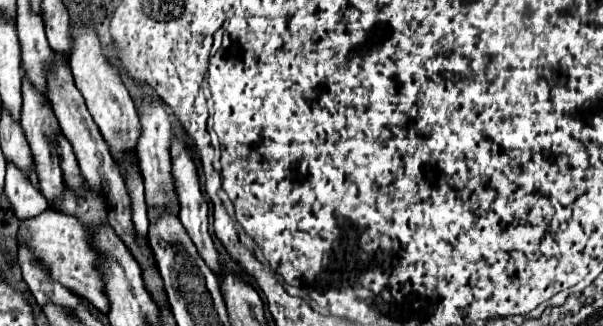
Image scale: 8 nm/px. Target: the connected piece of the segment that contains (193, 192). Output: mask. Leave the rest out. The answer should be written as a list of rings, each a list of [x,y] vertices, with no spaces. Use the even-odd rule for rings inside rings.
[[[172,138],[170,154],[172,154],[172,174],[174,174],[174,180],[176,180],[178,198],[180,198],[180,222],[182,222],[182,226],[186,226],[186,232],[190,234],[198,254],[202,254],[202,260],[210,266],[210,270],[214,270],[216,278],[220,278],[222,264],[220,264],[220,256],[218,256],[218,252],[214,248],[214,242],[210,238],[210,232],[208,232],[208,204],[206,204],[206,200],[204,200],[202,192],[200,192],[198,176],[196,176],[196,166],[192,162],[192,156],[190,156],[186,146],[178,138]]]

